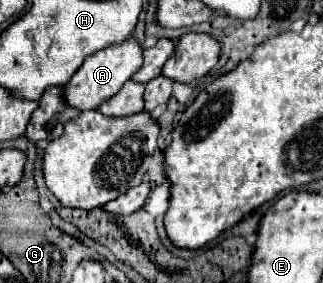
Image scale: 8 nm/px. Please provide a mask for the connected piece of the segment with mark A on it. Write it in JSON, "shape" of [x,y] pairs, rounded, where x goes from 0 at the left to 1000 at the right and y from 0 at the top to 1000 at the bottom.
{"shape":[[[399,131],[393,145],[368,159],[313,173],[276,194],[276,208],[263,208],[257,230],[226,258],[214,293],[201,293],[195,350],[201,364],[214,364],[214,378],[245,385],[245,392],[300,385],[319,357],[350,343],[381,307],[387,286],[406,279],[406,265],[437,237],[437,223],[443,223],[443,180],[437,180],[437,159],[412,131]]]}

